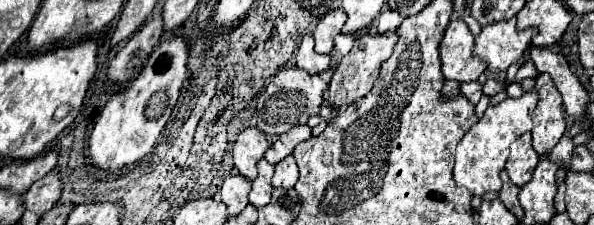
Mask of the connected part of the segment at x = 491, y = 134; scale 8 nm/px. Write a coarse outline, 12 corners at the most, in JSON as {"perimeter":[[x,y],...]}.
{"perimeter":[[536,90],[488,106],[456,148],[454,180],[498,192],[512,140],[532,130]]}

